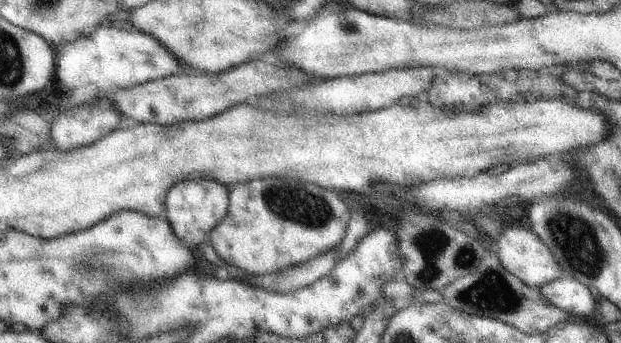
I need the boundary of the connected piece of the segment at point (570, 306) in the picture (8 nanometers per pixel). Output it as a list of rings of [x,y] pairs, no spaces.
[[[559,277],[541,287],[541,295],[553,307],[574,316],[591,316],[598,307],[600,298],[586,285],[565,277]]]

